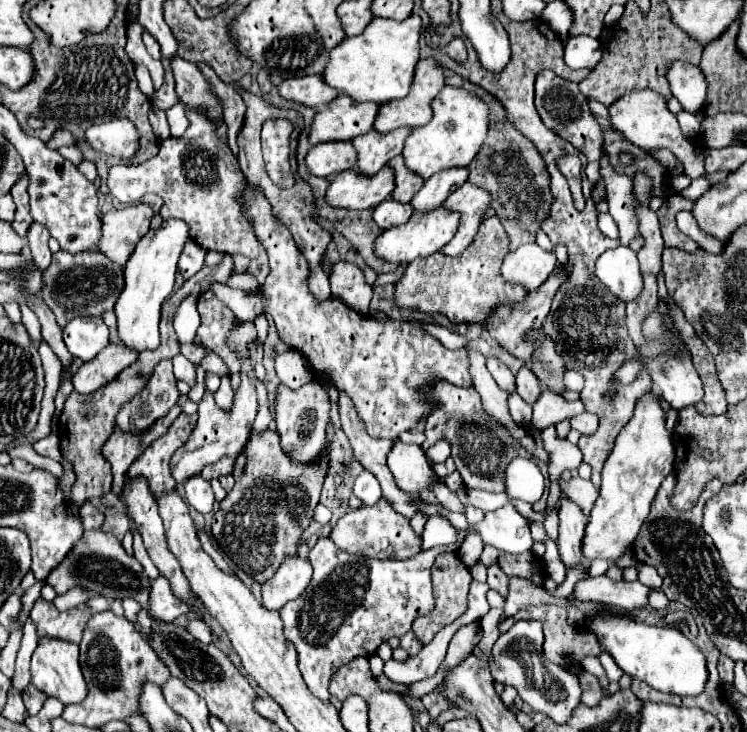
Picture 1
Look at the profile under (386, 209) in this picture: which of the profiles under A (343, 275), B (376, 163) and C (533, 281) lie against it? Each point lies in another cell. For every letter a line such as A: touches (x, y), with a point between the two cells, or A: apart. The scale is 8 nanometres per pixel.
A: apart
B: apart
C: apart

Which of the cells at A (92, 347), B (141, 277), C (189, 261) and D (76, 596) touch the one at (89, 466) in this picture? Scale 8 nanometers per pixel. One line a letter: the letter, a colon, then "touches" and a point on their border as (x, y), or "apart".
A: apart
B: touches (159, 328)
C: touches (195, 273)
D: apart

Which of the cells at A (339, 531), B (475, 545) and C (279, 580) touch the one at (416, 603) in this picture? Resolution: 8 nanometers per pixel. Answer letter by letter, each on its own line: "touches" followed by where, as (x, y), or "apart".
A: touches (366, 555)
B: touches (461, 543)
C: touches (306, 589)

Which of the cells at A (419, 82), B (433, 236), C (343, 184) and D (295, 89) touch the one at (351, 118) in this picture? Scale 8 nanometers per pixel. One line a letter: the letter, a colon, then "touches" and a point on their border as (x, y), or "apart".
A: touches (375, 116)
B: apart
C: apart
D: touches (328, 103)

